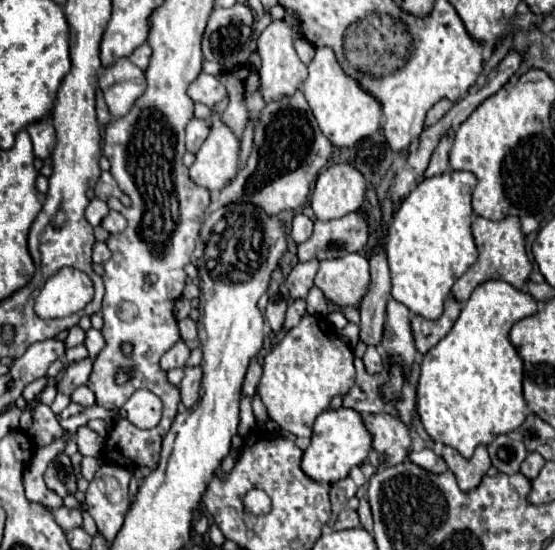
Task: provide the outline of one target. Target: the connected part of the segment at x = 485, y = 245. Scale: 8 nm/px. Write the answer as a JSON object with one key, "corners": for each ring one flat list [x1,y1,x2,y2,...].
{"corners":[[477,217,473,221,473,239,475,239,475,245,479,251,479,259,455,281,453,291,451,291,455,301,465,303,475,287,479,287,481,283,491,281,491,279,503,277,503,281,507,281,515,289,521,289,525,285,525,281,531,273,531,263,525,253,525,237,521,233,521,223,517,217,505,217,503,221,489,221,489,219]]}

